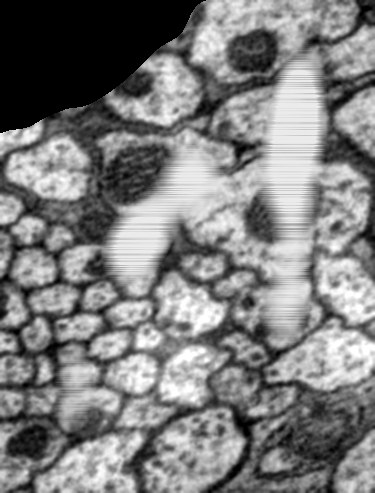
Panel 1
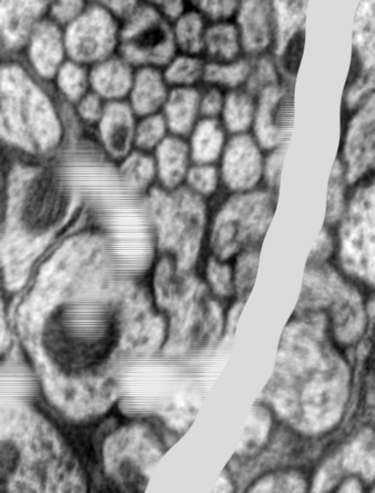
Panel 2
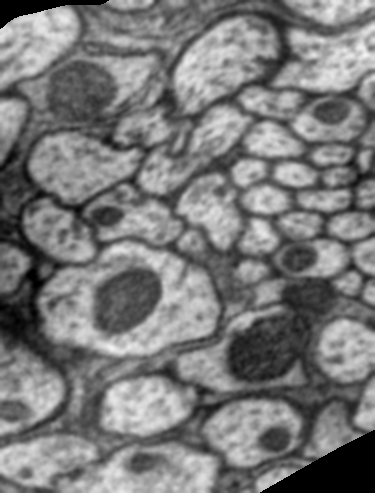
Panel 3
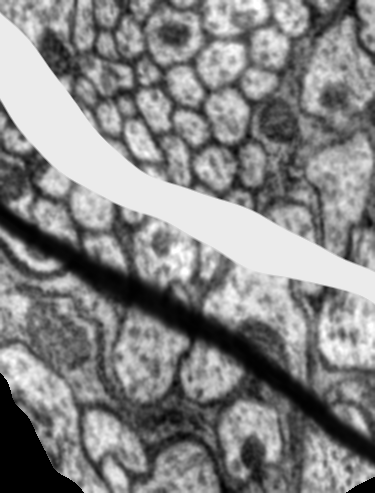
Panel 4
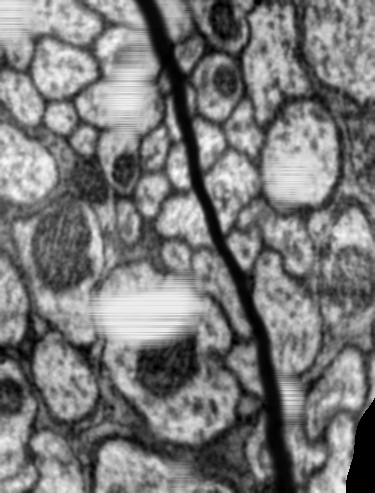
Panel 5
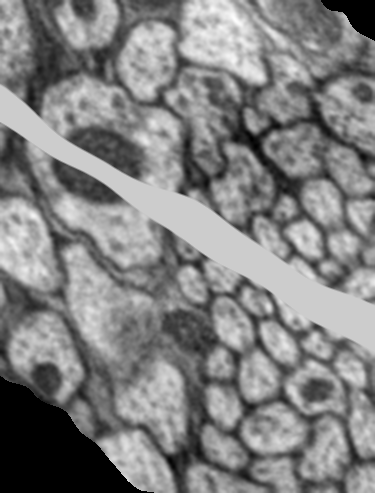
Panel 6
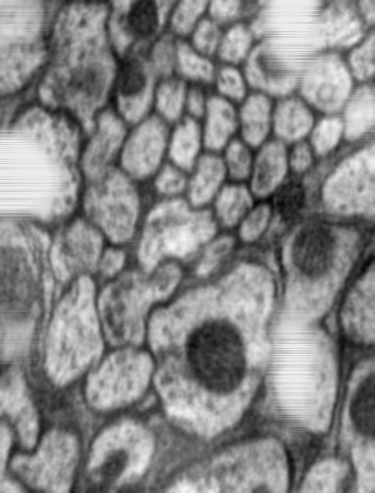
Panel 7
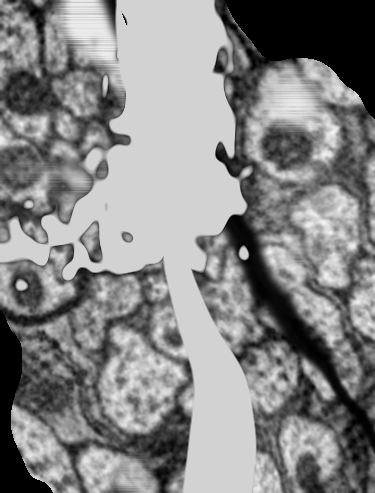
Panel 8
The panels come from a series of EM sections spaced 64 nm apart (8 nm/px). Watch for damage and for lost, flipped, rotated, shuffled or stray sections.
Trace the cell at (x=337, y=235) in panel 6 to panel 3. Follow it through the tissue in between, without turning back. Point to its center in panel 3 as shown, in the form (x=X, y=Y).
(x=335, y=155)

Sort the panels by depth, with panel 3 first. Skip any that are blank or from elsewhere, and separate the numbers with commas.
3, 5, 1, 2, 7, 6, 4, 8

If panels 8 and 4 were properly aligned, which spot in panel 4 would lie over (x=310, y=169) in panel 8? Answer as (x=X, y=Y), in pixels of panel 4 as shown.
(x=344, y=124)

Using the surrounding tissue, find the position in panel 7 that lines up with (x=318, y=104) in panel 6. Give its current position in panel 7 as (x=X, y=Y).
(x=66, y=220)

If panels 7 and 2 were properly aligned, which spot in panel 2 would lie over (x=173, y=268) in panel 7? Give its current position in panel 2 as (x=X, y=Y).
(x=163, y=267)

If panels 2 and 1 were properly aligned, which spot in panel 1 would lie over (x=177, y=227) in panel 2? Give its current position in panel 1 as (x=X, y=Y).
(x=194, y=307)

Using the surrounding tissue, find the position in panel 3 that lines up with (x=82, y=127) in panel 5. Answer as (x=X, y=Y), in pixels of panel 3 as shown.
(x=359, y=278)

